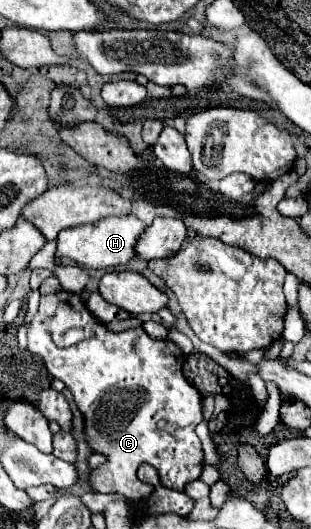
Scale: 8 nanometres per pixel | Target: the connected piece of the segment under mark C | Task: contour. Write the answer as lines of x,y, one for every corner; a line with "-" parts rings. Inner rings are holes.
62,290
41,296
34,321
28,327
28,351
40,355
50,375
64,381
64,385
72,391
78,409
86,417
86,437
92,437
88,439
88,445
108,459
108,463
90,473
94,491
122,493
132,505
134,513
138,503
152,493
152,487
142,483
136,475
140,463
150,463
156,467
160,483
176,491
184,491
186,483
200,477
204,465
203,451
194,427
202,421
202,395
184,379
184,353
174,341
152,339
142,327
114,333
90,313
80,295

